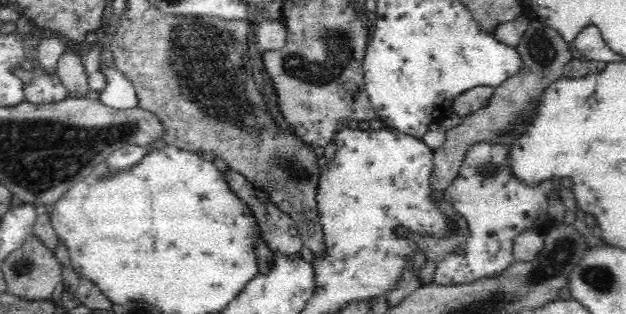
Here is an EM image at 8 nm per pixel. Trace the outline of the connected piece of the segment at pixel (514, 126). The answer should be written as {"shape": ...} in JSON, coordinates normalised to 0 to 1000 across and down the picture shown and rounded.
{"shape":[[[855,57],[843,76],[826,162],[834,188],[831,229],[794,274],[773,344],[744,366],[736,395],[711,414],[709,462],[692,478],[693,541],[687,561],[687,599],[695,615],[708,618],[728,573],[741,516],[740,500],[757,459],[780,452],[818,462],[832,439],[837,414],[843,414],[850,395],[850,376],[856,376],[856,338],[863,331],[869,287],[899,245],[901,217],[915,188],[911,140],[888,96]]]}

